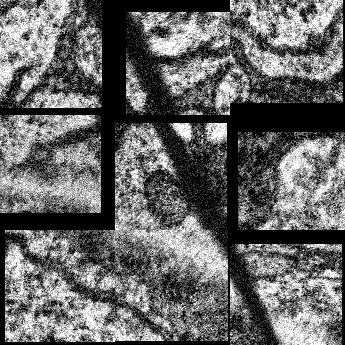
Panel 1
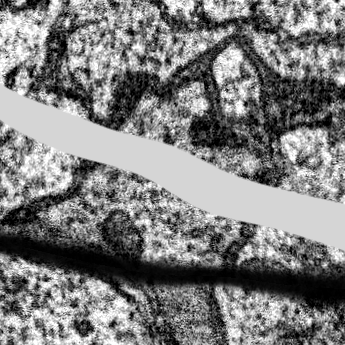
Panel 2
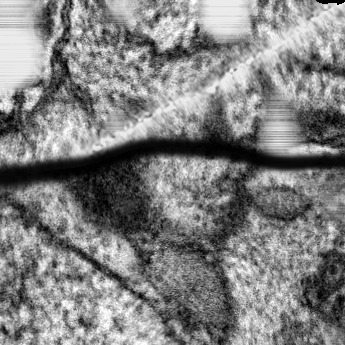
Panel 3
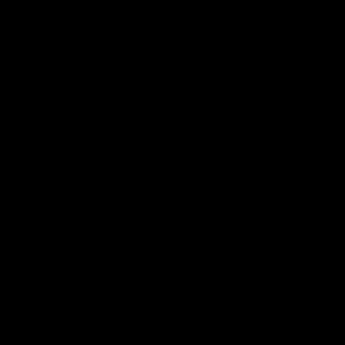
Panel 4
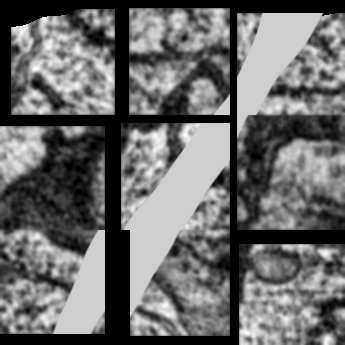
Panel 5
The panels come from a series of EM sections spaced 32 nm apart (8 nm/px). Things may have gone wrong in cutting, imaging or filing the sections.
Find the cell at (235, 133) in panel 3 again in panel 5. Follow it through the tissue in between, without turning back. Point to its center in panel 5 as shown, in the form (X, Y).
(207, 110)

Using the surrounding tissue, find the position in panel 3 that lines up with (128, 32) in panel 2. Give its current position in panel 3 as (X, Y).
(120, 68)

